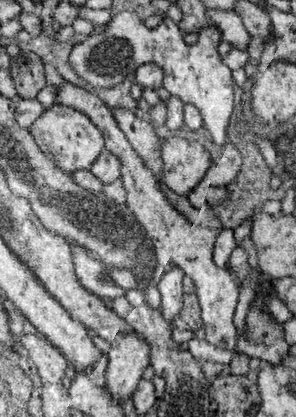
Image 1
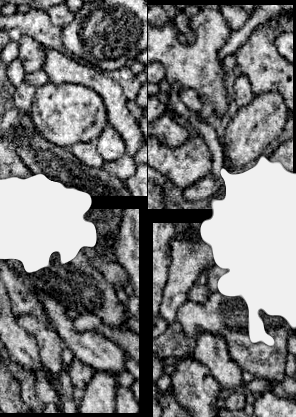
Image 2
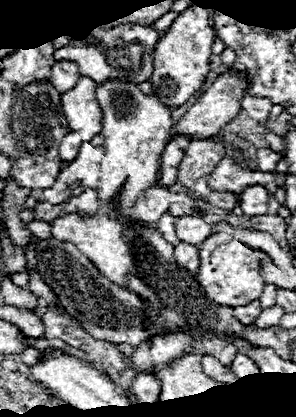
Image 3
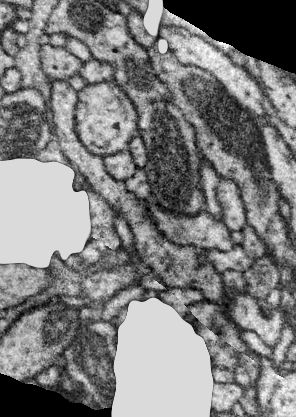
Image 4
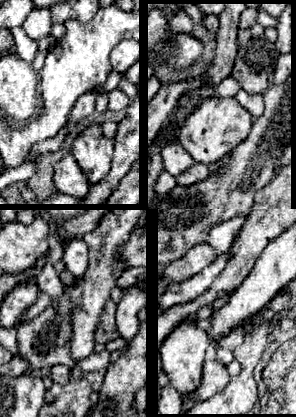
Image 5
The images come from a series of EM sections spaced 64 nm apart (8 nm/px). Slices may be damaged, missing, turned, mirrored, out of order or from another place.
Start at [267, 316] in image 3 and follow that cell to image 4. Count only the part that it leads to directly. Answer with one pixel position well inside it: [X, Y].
[77, 47]

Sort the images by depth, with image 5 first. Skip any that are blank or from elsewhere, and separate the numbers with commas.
5, 1, 4, 2, 3

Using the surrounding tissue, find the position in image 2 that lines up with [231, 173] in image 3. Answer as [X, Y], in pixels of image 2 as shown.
[178, 133]

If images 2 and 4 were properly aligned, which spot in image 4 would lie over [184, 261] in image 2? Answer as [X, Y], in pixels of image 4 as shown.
[183, 259]

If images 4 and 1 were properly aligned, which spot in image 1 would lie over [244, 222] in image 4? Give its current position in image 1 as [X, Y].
[118, 303]

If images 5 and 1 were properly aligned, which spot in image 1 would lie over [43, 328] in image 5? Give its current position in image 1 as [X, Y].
[257, 316]

